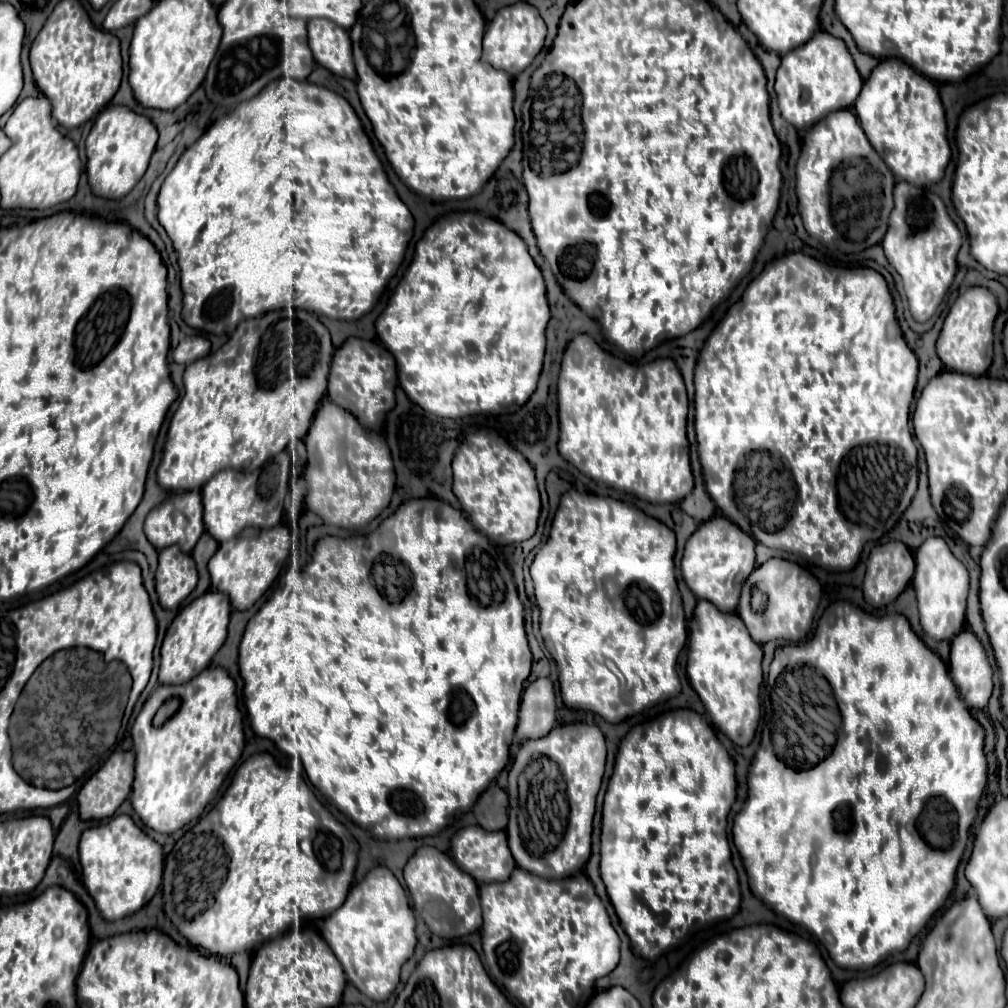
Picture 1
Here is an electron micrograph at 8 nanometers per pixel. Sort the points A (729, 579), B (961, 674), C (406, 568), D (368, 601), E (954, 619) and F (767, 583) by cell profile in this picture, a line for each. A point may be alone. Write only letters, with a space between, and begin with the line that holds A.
A
B
C D
E
F

